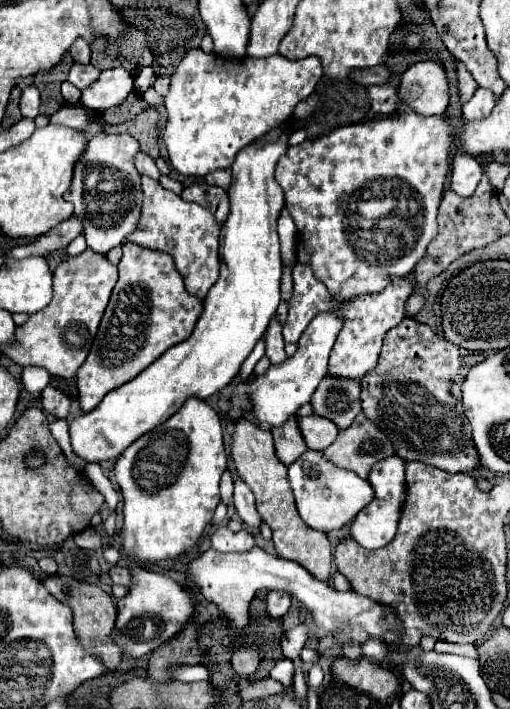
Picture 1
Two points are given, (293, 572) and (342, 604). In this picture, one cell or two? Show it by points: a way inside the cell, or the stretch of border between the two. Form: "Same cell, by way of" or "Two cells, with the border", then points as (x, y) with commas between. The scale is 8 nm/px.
Same cell, by way of (317, 587)

